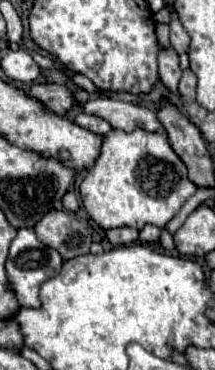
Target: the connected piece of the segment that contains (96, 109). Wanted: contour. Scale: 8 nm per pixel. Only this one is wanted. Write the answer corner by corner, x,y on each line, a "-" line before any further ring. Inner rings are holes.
95,98
87,104
83,104
83,110
87,114
107,120
117,130
133,132
135,128
143,128
147,132
165,134
165,128
159,122
157,114
153,110
133,104
133,102
123,102
123,100
115,100
115,98

